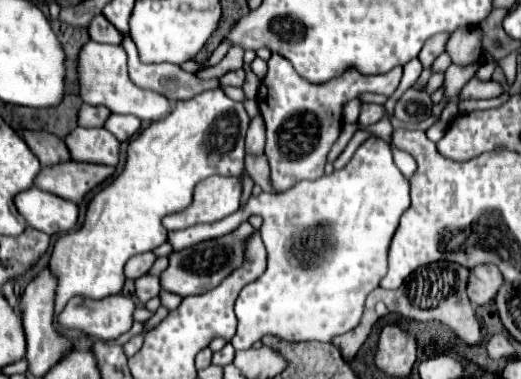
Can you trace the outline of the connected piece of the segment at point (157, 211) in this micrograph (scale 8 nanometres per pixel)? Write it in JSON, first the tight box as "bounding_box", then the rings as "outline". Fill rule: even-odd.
{"bounding_box":[51,89,249,315],"outline":[[[221,89],[205,91],[193,99],[177,101],[173,111],[153,121],[143,133],[129,141],[127,159],[123,171],[95,193],[87,205],[85,221],[81,229],[61,235],[51,253],[51,269],[59,279],[57,297],[55,297],[55,315],[65,307],[65,303],[75,295],[87,295],[91,299],[103,299],[115,295],[123,289],[125,263],[139,253],[153,251],[167,241],[167,229],[161,225],[161,219],[169,213],[183,211],[193,199],[193,187],[211,175],[243,175],[243,157],[245,157],[245,133],[249,127],[249,115],[241,103],[229,99]]]}

